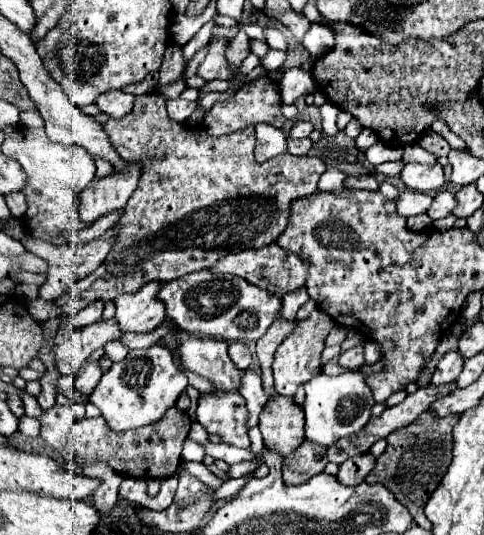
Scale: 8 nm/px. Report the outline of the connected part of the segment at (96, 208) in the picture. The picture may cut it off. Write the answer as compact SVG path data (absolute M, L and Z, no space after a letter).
M127 162L121 172L111 172L107 178L93 180L81 192L79 216L85 224L93 224L97 218L123 208L137 188L141 176L141 164Z

